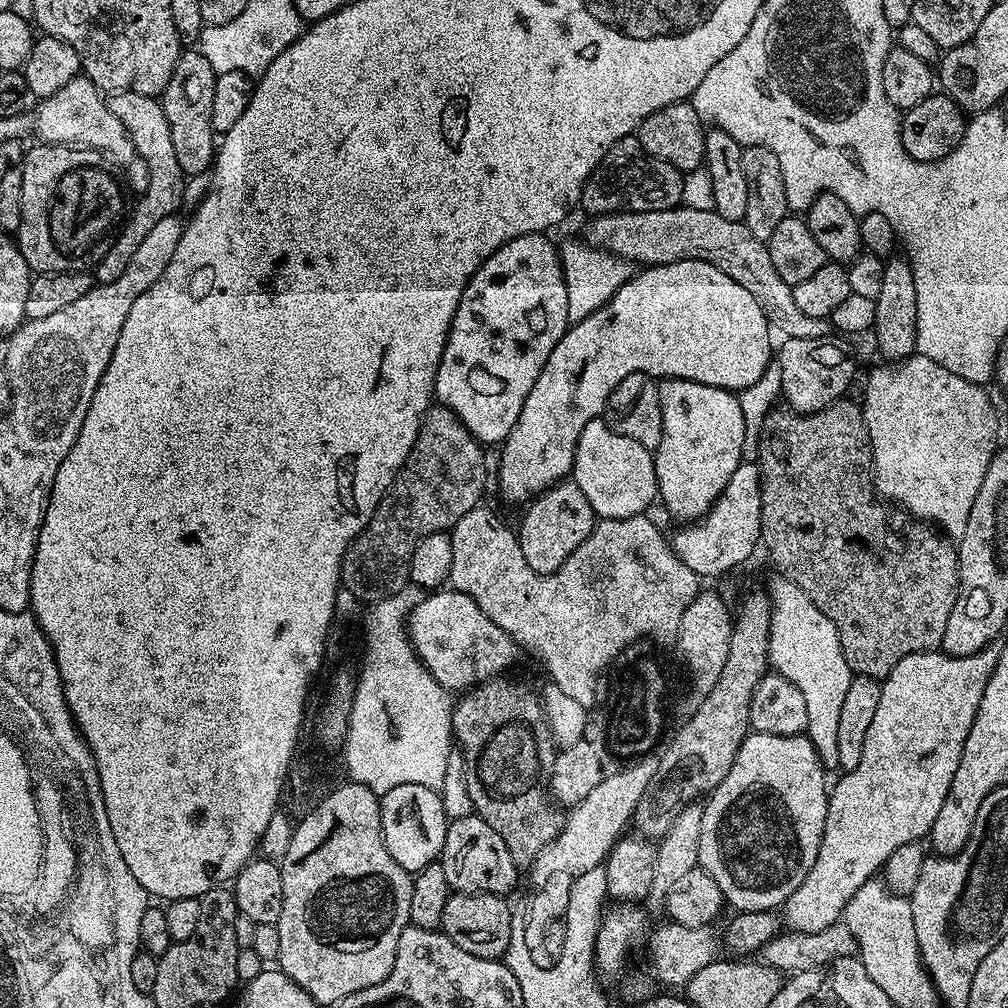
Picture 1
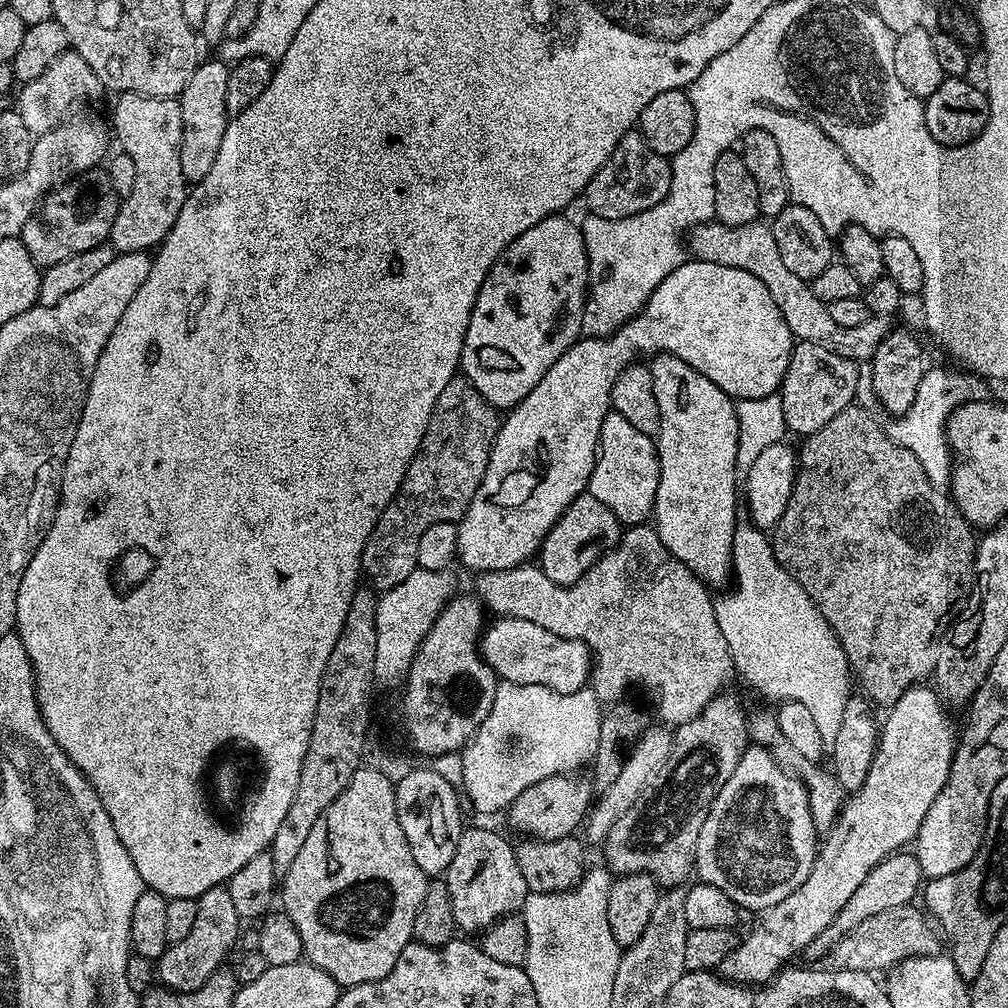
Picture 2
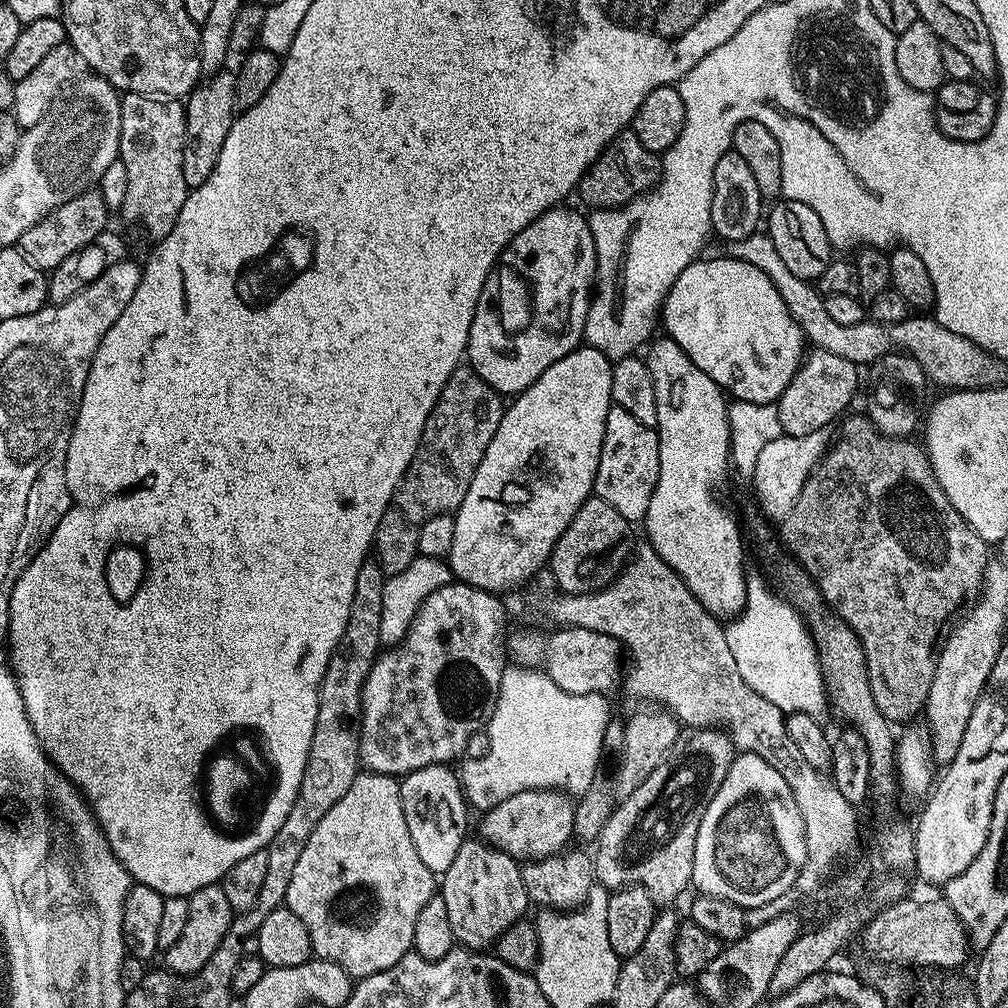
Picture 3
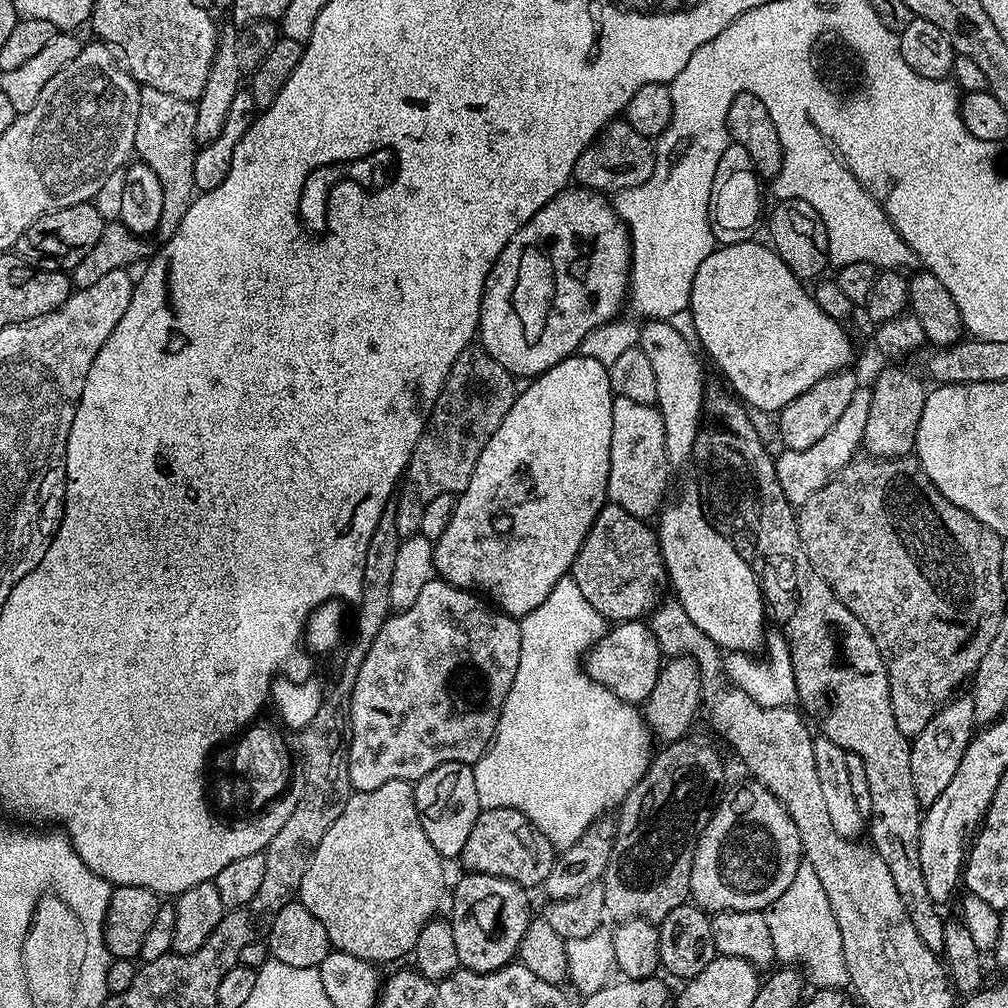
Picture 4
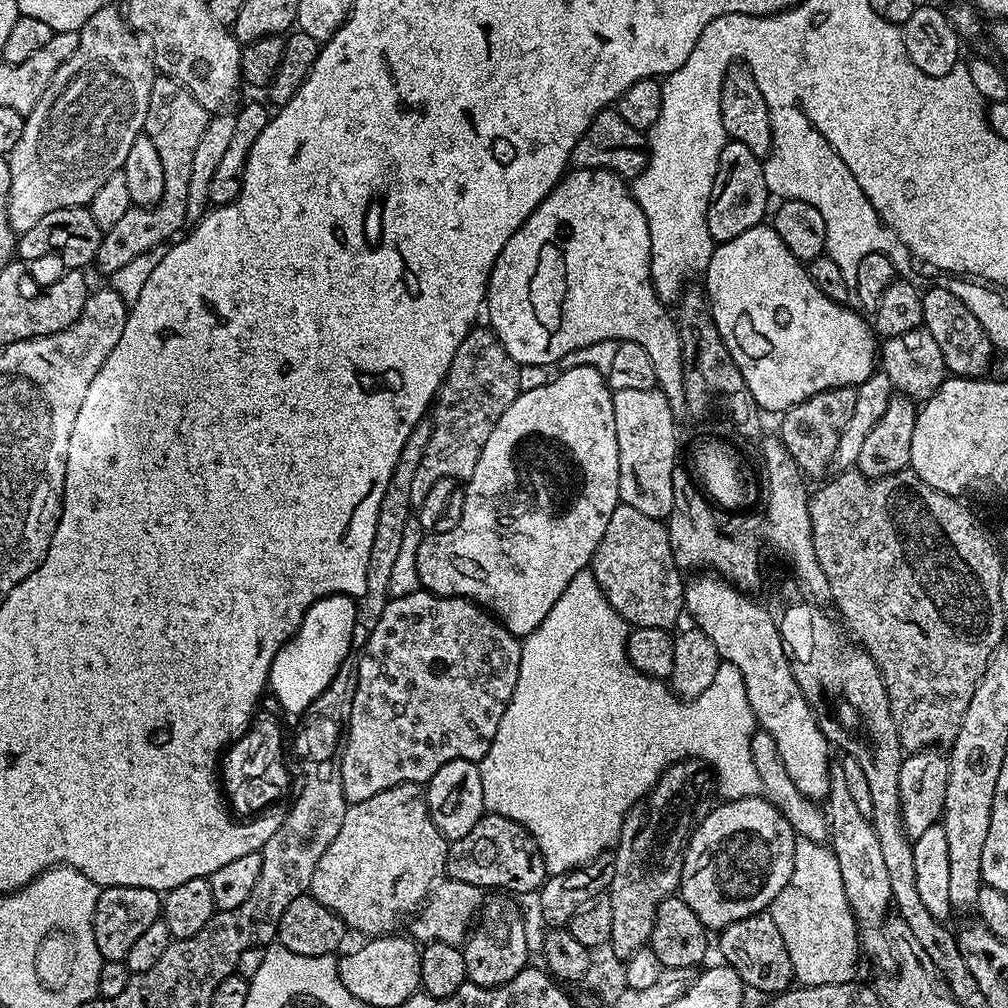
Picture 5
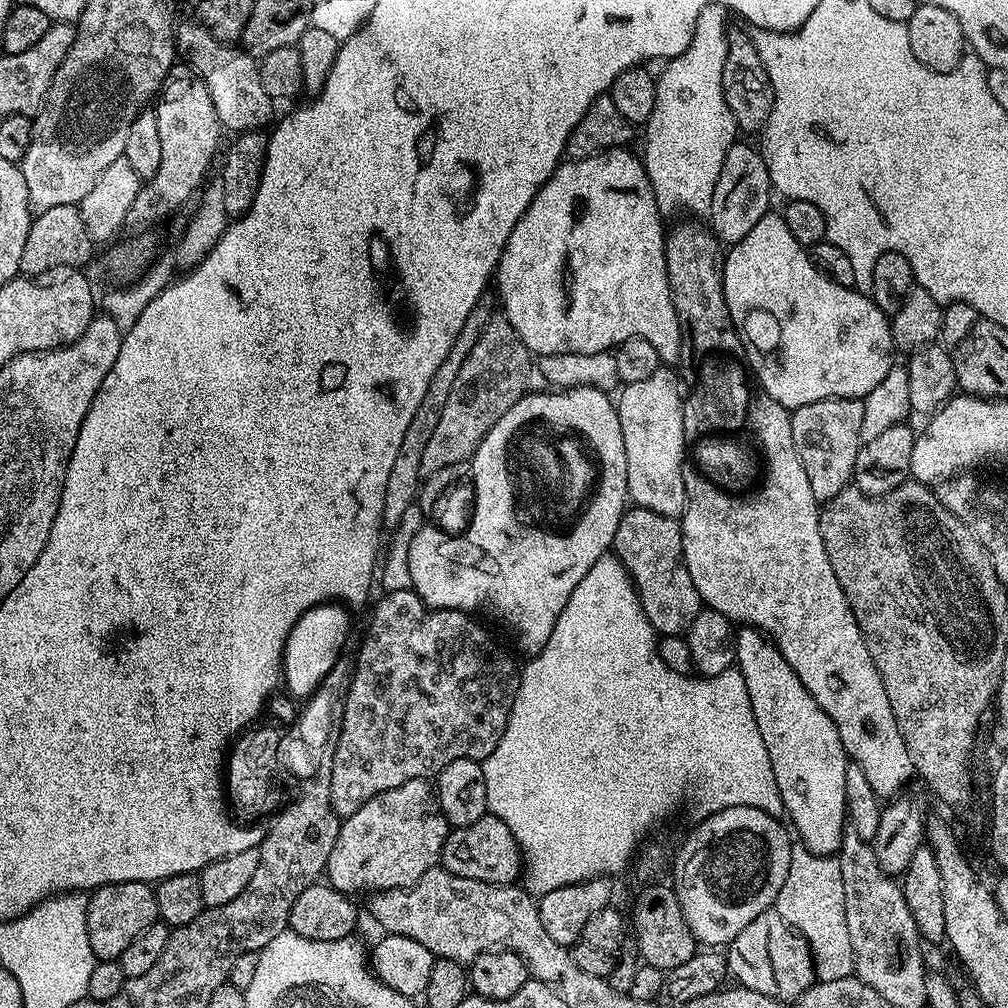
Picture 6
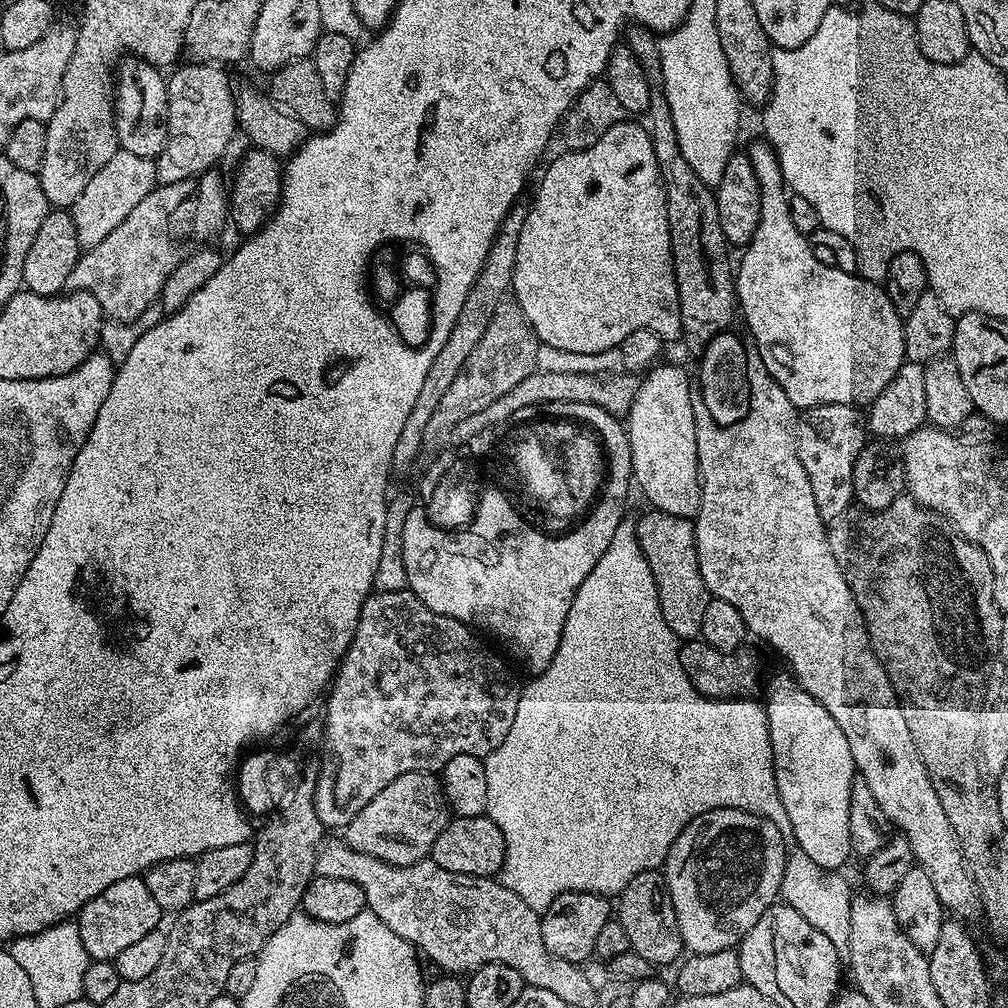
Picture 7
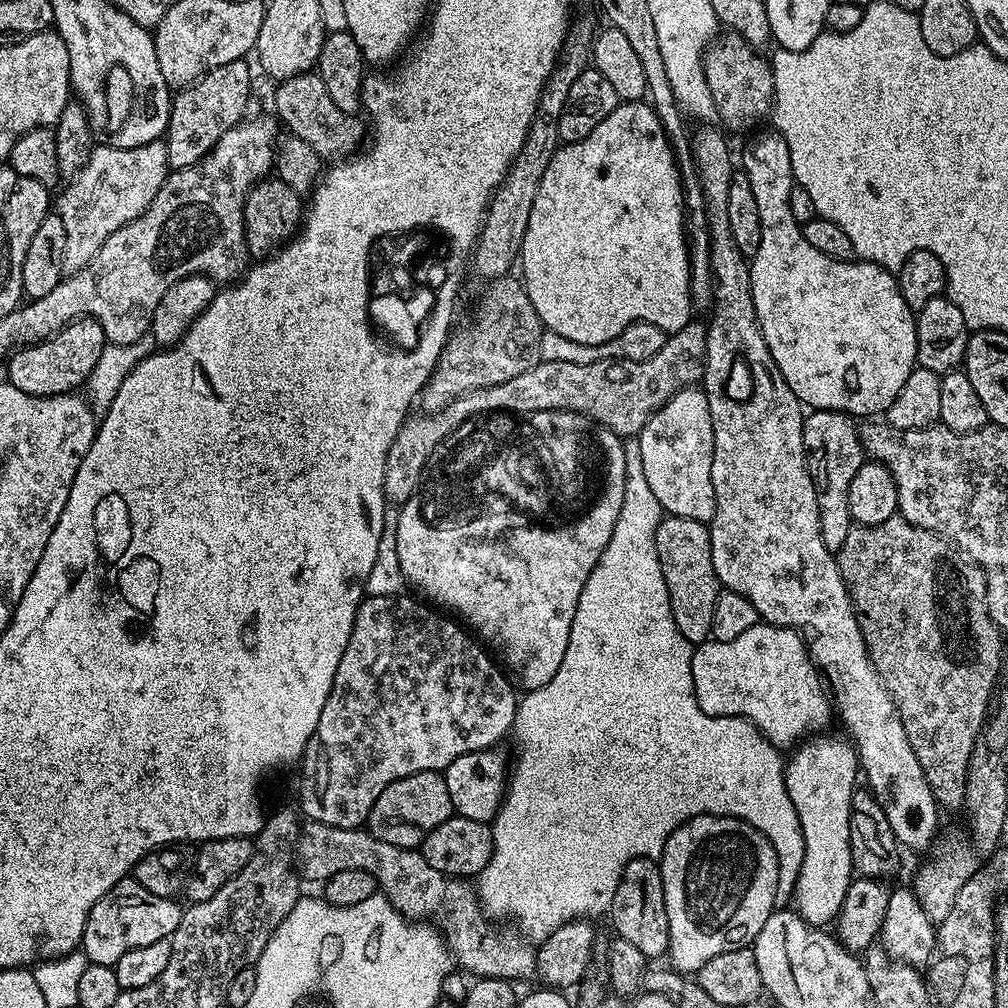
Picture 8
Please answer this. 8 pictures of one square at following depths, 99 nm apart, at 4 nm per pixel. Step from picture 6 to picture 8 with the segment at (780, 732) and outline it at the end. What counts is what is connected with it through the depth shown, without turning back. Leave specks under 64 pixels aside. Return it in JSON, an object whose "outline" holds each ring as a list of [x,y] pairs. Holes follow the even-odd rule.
{"outline":[[[816,734],[805,739],[791,753],[793,756],[787,757],[784,765],[786,790],[790,794],[790,800],[794,802],[794,810],[798,810],[798,822],[802,822],[802,836],[806,838],[806,858],[798,874],[794,908],[805,922],[813,926],[829,925],[839,915],[842,902],[846,898],[846,890],[854,879],[850,854],[850,810],[852,809],[852,794],[858,788],[856,784],[858,757],[855,747],[847,739],[844,741],[836,736],[824,735],[828,734]]]}

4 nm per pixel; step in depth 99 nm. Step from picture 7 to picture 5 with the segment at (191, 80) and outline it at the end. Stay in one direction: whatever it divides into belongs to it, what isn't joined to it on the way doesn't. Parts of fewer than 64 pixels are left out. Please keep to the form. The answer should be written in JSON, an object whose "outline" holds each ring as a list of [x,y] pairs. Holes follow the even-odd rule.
{"outline":[[[167,78],[153,79],[143,135],[154,142],[154,150],[158,150],[158,158],[162,158],[162,174],[166,174],[166,186],[162,190],[162,198],[152,208],[152,216],[144,216],[144,232],[148,232],[148,240],[171,241],[181,231],[179,228],[185,227],[194,152],[199,139],[206,132],[209,119],[210,114],[202,102],[198,102],[198,98],[194,98],[194,94],[187,92],[182,85]]]}

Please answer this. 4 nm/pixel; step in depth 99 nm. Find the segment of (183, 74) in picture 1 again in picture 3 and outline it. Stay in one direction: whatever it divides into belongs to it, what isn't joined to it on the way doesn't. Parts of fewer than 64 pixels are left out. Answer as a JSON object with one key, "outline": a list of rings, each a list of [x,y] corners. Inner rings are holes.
{"outline":[[[222,70],[209,82],[208,85],[205,83],[197,87],[186,100],[188,125],[184,131],[187,139],[182,154],[182,178],[186,178],[186,186],[190,190],[202,186],[202,182],[210,178],[218,162],[218,154],[222,154],[222,142],[226,142],[226,134],[230,134],[230,126],[238,115],[235,75],[231,71],[228,73],[228,70]]]}

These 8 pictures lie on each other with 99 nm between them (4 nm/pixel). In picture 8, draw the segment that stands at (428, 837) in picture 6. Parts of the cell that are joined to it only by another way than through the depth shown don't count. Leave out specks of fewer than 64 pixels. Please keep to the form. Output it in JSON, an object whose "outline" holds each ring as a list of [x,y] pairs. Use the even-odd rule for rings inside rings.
{"outline":[[[419,772],[406,778],[398,778],[378,794],[378,802],[370,810],[366,821],[367,831],[390,846],[419,849],[426,834],[454,814],[450,802],[450,790],[446,790],[443,775],[438,772]]]}

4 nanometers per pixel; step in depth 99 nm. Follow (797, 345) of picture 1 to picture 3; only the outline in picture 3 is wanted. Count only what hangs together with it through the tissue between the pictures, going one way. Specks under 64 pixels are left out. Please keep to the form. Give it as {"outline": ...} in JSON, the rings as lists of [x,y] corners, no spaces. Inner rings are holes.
{"outline":[[[819,350],[812,353],[801,363],[796,377],[786,386],[775,405],[781,430],[785,436],[805,436],[818,430],[828,428],[835,416],[840,416],[848,408],[848,403],[856,396],[856,387],[861,387],[862,376],[857,365],[846,358],[838,358],[838,354],[830,354]]]}

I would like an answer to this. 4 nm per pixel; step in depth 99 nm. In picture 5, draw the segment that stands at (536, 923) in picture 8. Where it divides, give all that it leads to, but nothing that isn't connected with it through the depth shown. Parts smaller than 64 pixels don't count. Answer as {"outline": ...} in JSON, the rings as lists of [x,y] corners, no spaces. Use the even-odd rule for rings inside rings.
{"outline":[[[585,570],[574,574],[566,586],[566,590],[554,602],[550,614],[542,618],[542,626],[528,636],[523,637],[520,645],[520,665],[518,666],[518,686],[514,686],[514,694],[506,706],[506,714],[502,714],[502,722],[498,722],[498,734],[494,734],[494,742],[490,742],[490,750],[479,760],[480,777],[482,778],[482,798],[484,807],[491,815],[510,818],[518,822],[538,842],[538,850],[542,850],[544,865],[549,874],[557,876],[575,868],[591,864],[598,856],[605,855],[620,839],[620,831],[630,809],[651,792],[658,778],[680,760],[704,760],[712,769],[714,788],[721,801],[737,800],[747,796],[759,796],[763,793],[762,778],[758,778],[758,769],[754,767],[752,738],[757,727],[754,714],[746,698],[746,682],[742,682],[742,674],[738,666],[720,663],[718,674],[714,674],[714,682],[698,694],[693,700],[683,700],[672,691],[663,679],[656,679],[640,672],[628,659],[627,644],[630,625],[620,617],[604,597],[604,591],[592,577],[591,571]]]}

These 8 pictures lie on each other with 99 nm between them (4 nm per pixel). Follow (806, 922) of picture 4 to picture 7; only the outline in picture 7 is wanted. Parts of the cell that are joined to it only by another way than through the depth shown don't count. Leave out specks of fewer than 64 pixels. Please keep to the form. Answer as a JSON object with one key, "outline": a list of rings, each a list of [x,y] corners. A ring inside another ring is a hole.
{"outline":[[[793,849],[786,857],[780,895],[783,903],[797,910],[802,918],[829,938],[836,952],[847,955],[850,942],[850,906],[853,893],[841,873],[818,866],[805,851]]]}

